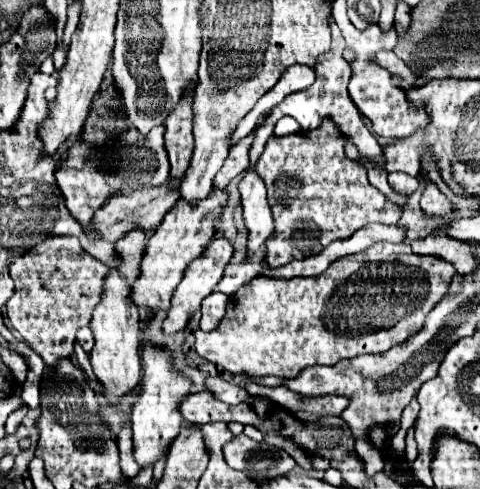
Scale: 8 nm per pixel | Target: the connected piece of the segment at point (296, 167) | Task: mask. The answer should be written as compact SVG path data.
M330 119L316 131L300 131L284 137L270 137L256 165L268 189L268 201L274 217L274 233L266 241L268 267L282 267L294 259L304 259L320 253L326 245L338 239L350 239L354 231L368 223L396 225L400 213L388 213L388 219L376 217L376 203L388 197L368 183L366 169L344 157L344 135Z

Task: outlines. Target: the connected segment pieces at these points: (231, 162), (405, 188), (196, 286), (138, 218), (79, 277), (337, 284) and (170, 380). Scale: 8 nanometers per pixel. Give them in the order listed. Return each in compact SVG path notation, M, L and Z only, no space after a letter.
M246 135L238 145L234 145L222 165L222 169L216 173L216 179L212 181L212 185L216 189L224 189L234 177L238 177L242 171L246 171L248 167L248 149L252 143L252 135Z
M390 173L388 183L394 187L394 191L398 191L400 195L406 195L406 197L410 197L418 189L418 179L412 175L406 175L406 173Z
M214 239L206 249L204 249L204 255L200 255L200 259L196 259L184 273L184 279L178 283L174 295L172 295L172 307L168 311L168 317L164 319L162 323L162 329L164 333L176 333L176 331L182 331L190 317L200 309L200 301L212 293L212 287L222 279L222 273L224 273L224 267L230 263L232 259L232 245L230 241L226 239Z
M160 185L160 187L144 187L144 189L136 189L130 191L128 195L120 195L120 197L112 197L104 209L96 211L94 217L94 231L98 231L98 235L102 235L104 241L118 241L120 237L124 237L126 233L134 231L134 229L154 229L162 217L172 209L172 205L178 199L178 187L176 191L170 189L168 185Z
M78 237L44 239L44 243L30 247L12 263L10 275L16 287L6 303L8 319L48 367L56 367L60 359L72 357L76 331L90 323L92 311L104 293L104 275L108 271L104 263L82 249Z
M376 243L362 253L334 261L316 277L296 277L290 281L254 277L228 299L226 315L214 331L206 333L198 329L194 333L194 349L202 359L232 375L274 375L284 379L292 379L312 365L336 365L338 361L356 355L384 353L390 347L404 343L422 327L424 317L446 295L454 275L456 271L450 263L444 263L438 257L414 255L406 243Z
M146 345L142 351L142 373L144 383L142 391L138 393L138 403L132 411L132 441L134 441L134 459L140 465L140 469L154 465L160 455L164 455L172 441L178 437L182 429L182 415L180 415L180 401L190 391L190 379L182 377L182 373L172 371L172 359L168 351L154 349L152 345Z

